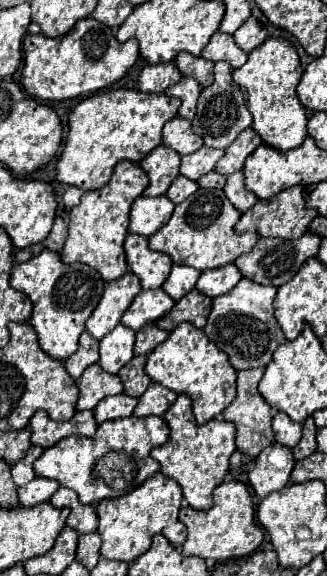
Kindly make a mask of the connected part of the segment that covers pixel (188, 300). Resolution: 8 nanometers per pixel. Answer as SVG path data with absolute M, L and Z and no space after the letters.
M192 289L188 295L184 295L180 301L176 301L172 311L168 311L162 319L158 319L156 325L160 329L172 331L178 323L190 321L202 329L210 315L210 307L212 307L212 299L208 299L208 295L202 295L196 289Z

